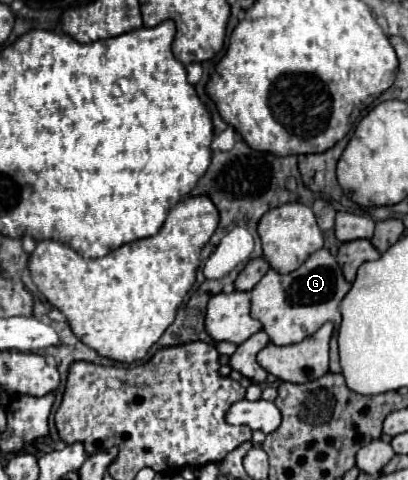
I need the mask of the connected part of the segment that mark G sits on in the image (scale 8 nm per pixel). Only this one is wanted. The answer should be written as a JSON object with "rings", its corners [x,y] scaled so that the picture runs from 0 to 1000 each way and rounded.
{"rings":[[[806,519],[772,523],[733,560],[694,573],[674,560],[615,602],[615,660],[645,673],[645,690],[659,698],[669,719],[699,723],[743,710],[767,698],[801,669],[836,669],[831,631],[860,602],[860,590],[846,585],[841,565],[826,540]]]}

